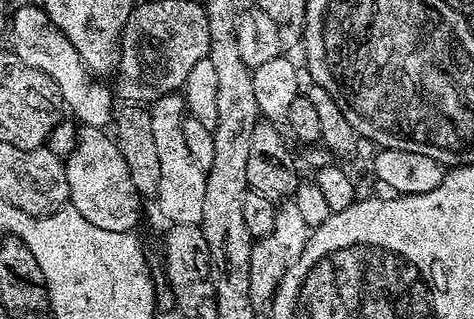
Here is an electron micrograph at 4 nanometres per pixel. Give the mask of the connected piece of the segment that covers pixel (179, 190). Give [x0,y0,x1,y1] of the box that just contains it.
[149,104,206,226]

